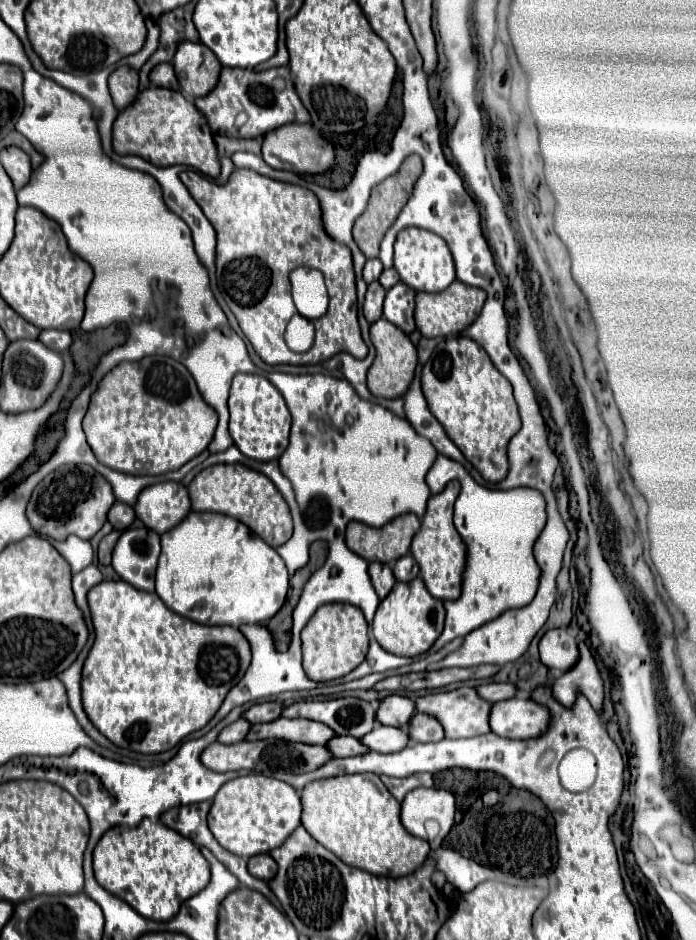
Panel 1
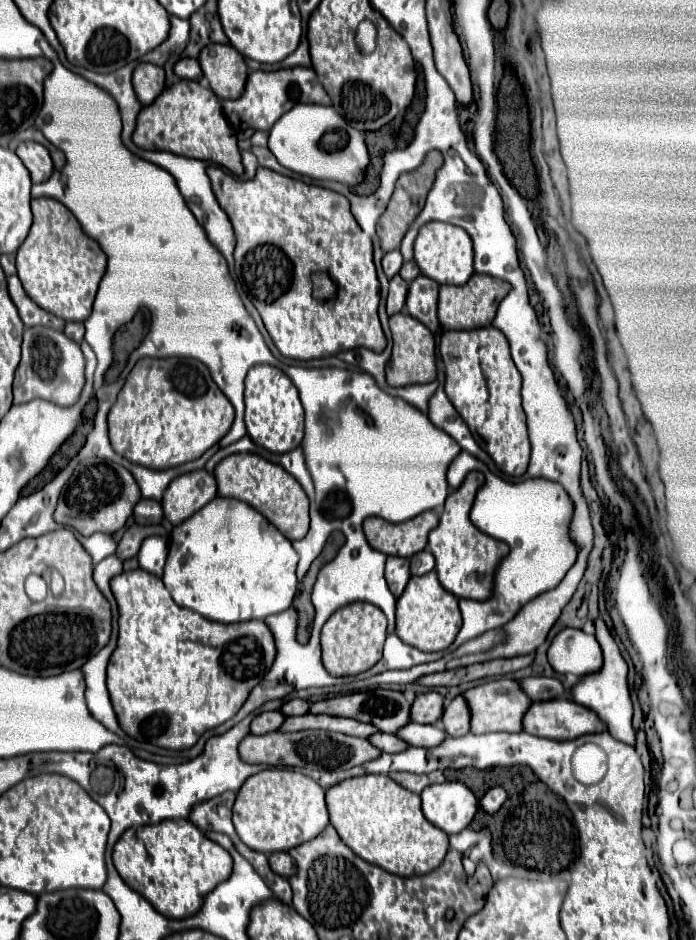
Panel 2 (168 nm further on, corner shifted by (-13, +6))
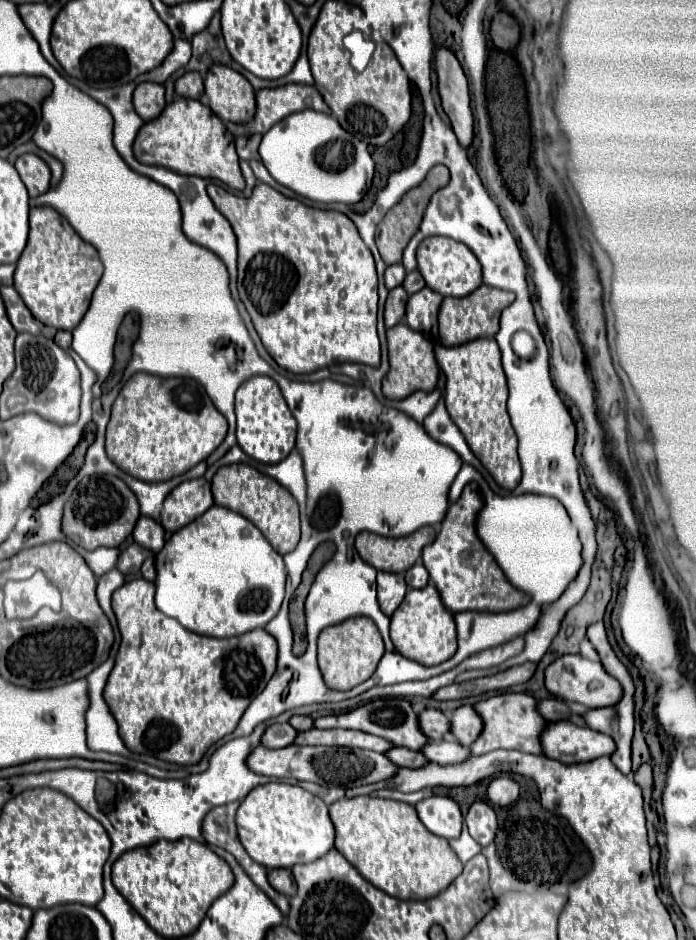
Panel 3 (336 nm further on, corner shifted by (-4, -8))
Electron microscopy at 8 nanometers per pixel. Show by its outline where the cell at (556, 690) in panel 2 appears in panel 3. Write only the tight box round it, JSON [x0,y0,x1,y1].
[539,698,571,722]

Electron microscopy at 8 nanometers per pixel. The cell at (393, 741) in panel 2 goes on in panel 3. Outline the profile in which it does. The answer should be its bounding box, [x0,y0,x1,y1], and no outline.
[387,748,427,768]

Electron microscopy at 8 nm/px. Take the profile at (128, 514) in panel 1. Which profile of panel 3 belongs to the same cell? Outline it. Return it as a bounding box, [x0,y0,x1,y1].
[133,516,165,554]

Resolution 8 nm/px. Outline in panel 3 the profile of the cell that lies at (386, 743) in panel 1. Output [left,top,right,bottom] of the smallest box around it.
[423,738,471,766]

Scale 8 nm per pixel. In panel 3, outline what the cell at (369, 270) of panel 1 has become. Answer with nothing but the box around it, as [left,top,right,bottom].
[385,264,405,290]

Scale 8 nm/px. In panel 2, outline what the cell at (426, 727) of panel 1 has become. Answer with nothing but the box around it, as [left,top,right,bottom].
[440,696,470,736]

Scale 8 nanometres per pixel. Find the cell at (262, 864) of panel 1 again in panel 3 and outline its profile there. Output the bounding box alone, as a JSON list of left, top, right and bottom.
[269,868,295,898]

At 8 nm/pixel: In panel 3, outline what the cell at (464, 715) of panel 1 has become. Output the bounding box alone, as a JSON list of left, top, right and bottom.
[471,692,547,756]

